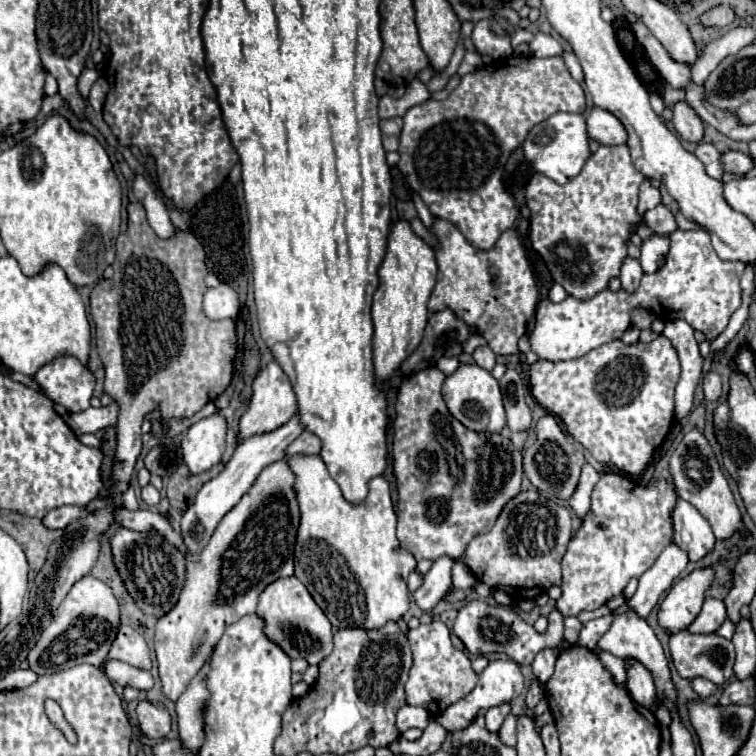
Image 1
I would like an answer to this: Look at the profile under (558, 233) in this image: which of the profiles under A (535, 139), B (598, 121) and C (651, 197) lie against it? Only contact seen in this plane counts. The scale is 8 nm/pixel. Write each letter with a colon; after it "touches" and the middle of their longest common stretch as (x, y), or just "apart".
A: touches (569, 180)
B: touches (612, 145)
C: touches (637, 200)

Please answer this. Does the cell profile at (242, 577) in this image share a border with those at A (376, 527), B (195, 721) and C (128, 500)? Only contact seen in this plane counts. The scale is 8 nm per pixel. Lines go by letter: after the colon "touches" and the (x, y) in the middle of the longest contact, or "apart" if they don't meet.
A: touches (299, 513)
B: touches (191, 680)
C: touches (130, 509)

